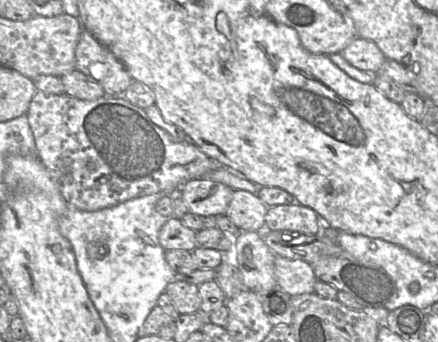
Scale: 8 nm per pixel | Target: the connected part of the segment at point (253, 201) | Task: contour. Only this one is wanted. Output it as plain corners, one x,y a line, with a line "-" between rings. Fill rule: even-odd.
235,190
225,215
238,227
240,232
257,231
260,236
264,236
268,208
258,194

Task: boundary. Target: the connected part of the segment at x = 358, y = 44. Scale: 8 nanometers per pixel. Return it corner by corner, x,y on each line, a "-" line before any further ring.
355,38
343,51
342,56
355,68
377,73
387,61
384,53
372,40

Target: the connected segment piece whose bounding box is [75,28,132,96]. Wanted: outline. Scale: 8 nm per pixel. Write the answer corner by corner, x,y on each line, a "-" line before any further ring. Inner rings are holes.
84,28
75,57
76,69
98,82
105,96
122,96
132,82
124,64

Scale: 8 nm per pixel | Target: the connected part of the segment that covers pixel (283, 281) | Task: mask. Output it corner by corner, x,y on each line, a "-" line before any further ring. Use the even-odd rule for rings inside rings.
276,255
274,271
278,289
290,296
314,293
318,279
309,263

